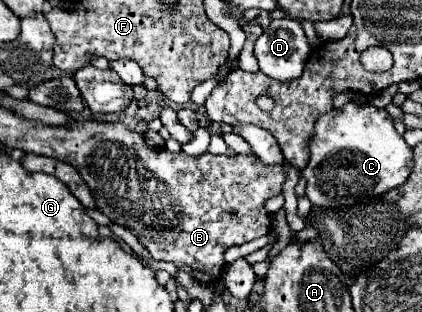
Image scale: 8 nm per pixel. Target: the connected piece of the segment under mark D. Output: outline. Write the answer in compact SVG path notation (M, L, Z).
M281 18L281 20L271 20L271 24L263 30L263 34L255 42L255 56L259 60L261 72L275 80L293 80L299 78L303 72L303 66L311 54L311 46L307 42L307 36L301 28L301 24L293 18Z

